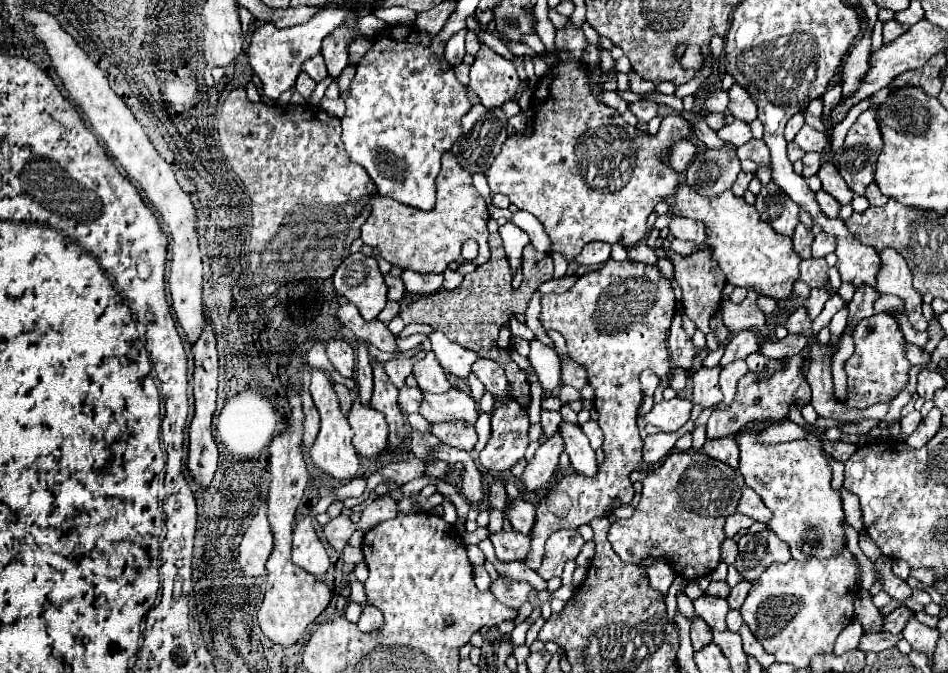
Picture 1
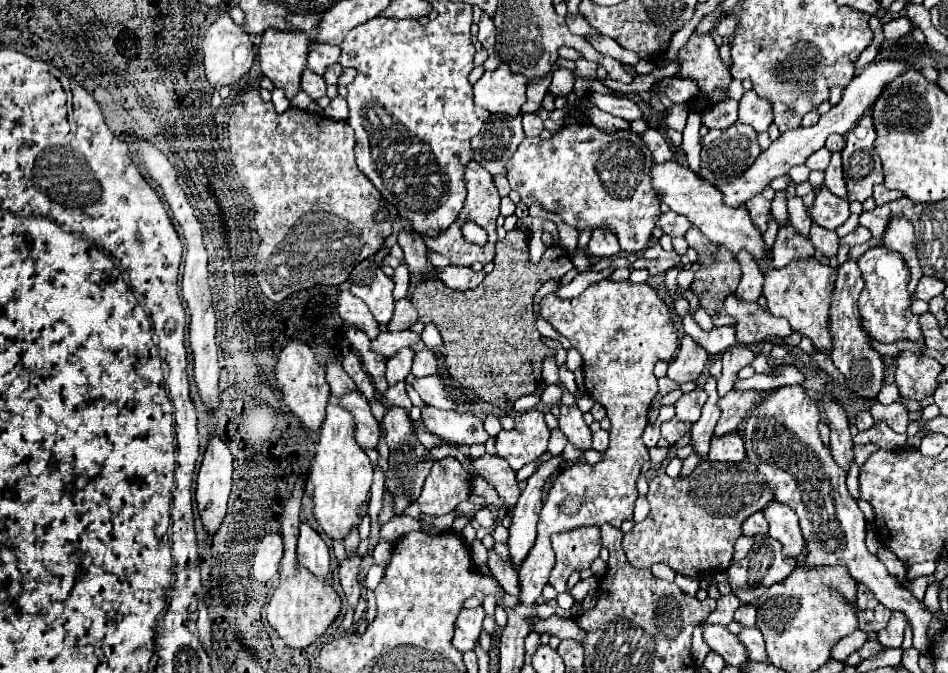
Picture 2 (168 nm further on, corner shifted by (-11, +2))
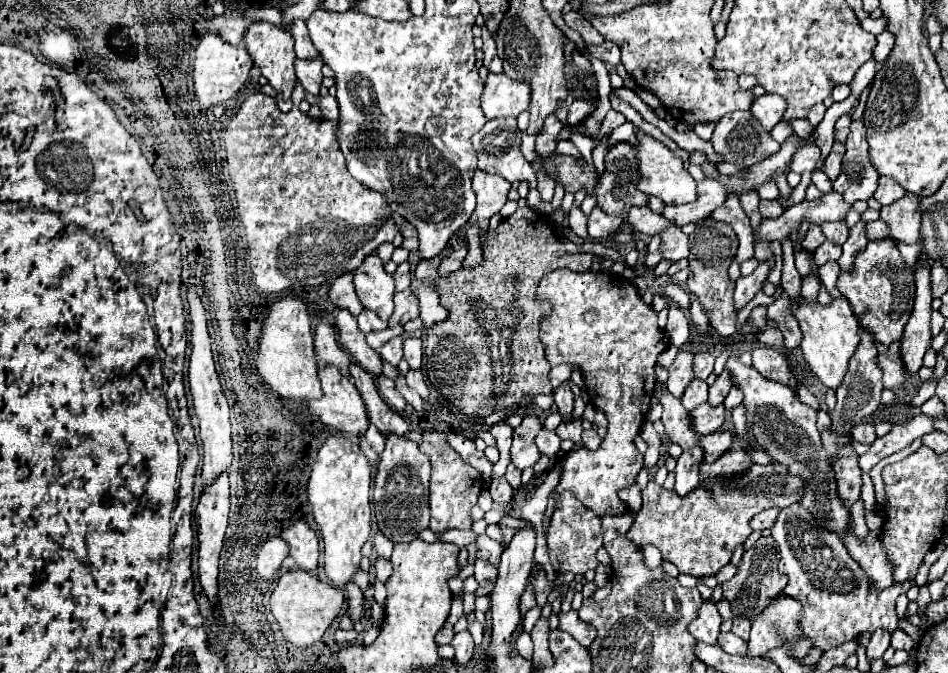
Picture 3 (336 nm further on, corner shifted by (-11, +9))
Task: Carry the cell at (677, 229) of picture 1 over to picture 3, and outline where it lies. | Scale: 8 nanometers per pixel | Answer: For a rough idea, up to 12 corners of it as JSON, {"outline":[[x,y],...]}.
{"outline":[[630,208],[626,222],[642,234],[654,236],[670,226],[650,208]]}

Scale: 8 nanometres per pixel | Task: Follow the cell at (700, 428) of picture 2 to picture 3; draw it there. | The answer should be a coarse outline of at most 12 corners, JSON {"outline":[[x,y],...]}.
{"outline":[[702,448],[684,450],[674,492],[684,498],[698,486]]}

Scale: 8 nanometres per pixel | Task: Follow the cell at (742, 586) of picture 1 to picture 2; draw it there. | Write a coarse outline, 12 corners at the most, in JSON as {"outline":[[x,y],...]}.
{"outline":[[740,605],[734,613],[734,621],[744,627],[756,623],[754,605]]}

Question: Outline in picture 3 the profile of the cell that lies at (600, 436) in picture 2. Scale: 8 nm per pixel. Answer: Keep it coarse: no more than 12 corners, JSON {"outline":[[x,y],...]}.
{"outline":[[596,430],[582,432],[582,446],[598,450],[600,436]]}

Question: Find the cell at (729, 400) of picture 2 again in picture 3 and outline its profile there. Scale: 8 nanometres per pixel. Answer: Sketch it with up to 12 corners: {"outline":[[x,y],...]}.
{"outline":[[702,404],[690,412],[690,426],[706,436],[722,426],[724,406]]}

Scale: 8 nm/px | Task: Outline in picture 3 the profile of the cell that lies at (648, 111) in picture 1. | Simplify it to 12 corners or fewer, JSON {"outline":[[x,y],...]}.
{"outline":[[574,100],[566,126],[576,126],[590,110],[590,102]]}

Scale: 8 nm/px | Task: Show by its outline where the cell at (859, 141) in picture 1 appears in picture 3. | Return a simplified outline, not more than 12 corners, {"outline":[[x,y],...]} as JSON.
{"outline":[[852,122],[834,192],[848,204],[874,196],[880,174],[866,128]]}

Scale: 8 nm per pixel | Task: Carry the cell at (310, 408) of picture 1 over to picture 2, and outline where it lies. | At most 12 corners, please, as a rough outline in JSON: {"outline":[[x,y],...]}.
{"outline":[[300,339],[274,373],[284,401],[308,429],[324,423],[326,371]]}

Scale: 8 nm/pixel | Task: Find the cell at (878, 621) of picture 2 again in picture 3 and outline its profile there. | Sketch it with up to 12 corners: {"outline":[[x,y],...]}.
{"outline":[[800,504],[780,512],[784,596],[830,650],[898,626],[896,582],[872,582]]}

